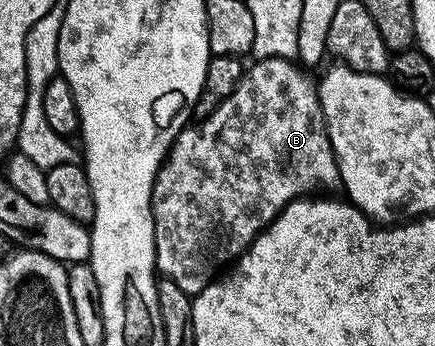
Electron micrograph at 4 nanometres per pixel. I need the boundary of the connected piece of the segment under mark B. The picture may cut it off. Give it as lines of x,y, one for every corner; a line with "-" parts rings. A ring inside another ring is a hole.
271,58
270,60
257,60
254,65
254,68
250,67
242,76
239,86
231,94
231,98
227,98
226,102
221,103
205,120
181,130
173,141
172,147
169,148
169,153
164,163
161,164
160,170
157,171
156,180
152,186
152,216
153,229
155,230
157,271
166,279
175,282
184,293
199,290
207,280
206,276
210,273
211,266
208,258
209,251
206,248
221,248
221,242
239,242
239,232
253,234
259,226
263,226
275,214
277,208
289,196
305,191
306,188
316,187
317,183
325,183
326,186
331,186
341,179
333,147
329,141
329,136
325,133
325,119
323,118
321,103
317,97
316,83
312,79
309,81
303,74
305,72
293,60
-
244,190
257,190
258,200
253,201

